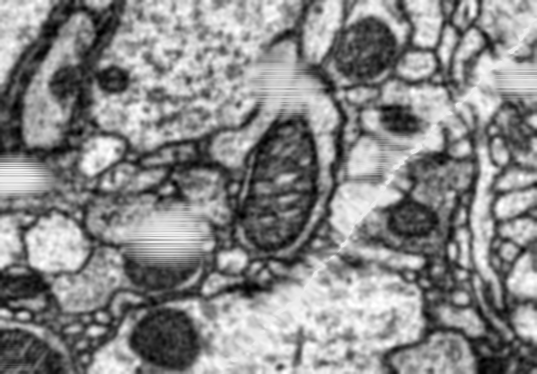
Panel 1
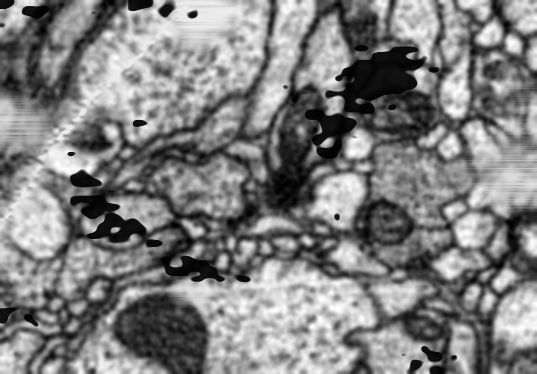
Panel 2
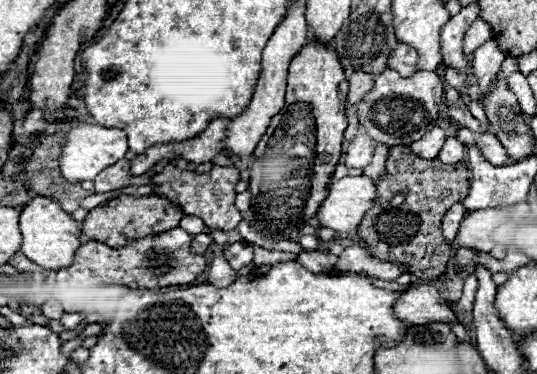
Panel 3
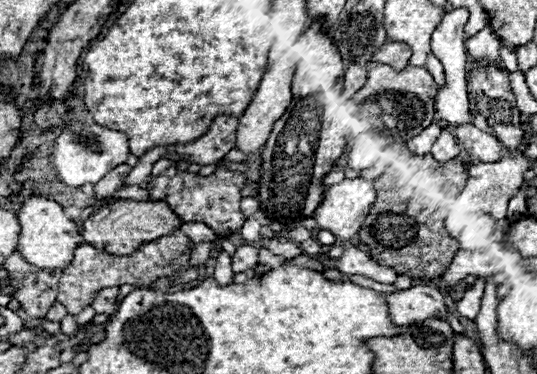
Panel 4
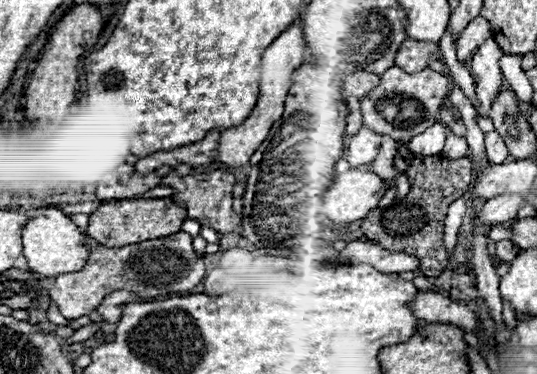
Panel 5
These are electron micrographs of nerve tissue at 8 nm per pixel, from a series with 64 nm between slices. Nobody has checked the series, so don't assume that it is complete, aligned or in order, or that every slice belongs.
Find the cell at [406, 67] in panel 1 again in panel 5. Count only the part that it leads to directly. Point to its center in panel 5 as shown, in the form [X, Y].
[415, 56]

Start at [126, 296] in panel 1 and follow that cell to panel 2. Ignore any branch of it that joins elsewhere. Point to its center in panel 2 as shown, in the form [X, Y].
[98, 293]

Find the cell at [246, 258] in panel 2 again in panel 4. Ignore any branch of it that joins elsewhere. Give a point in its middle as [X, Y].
[244, 259]

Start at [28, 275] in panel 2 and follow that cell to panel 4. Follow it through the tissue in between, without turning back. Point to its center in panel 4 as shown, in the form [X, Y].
[39, 287]

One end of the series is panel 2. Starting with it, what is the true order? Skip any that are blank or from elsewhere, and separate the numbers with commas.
2, 4, 3, 5, 1

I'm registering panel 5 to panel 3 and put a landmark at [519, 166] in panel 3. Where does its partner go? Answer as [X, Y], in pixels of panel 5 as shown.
[520, 161]

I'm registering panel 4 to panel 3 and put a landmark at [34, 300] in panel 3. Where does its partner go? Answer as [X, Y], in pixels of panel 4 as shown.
[38, 303]

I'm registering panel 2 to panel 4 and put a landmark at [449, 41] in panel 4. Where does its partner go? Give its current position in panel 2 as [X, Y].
[456, 40]

